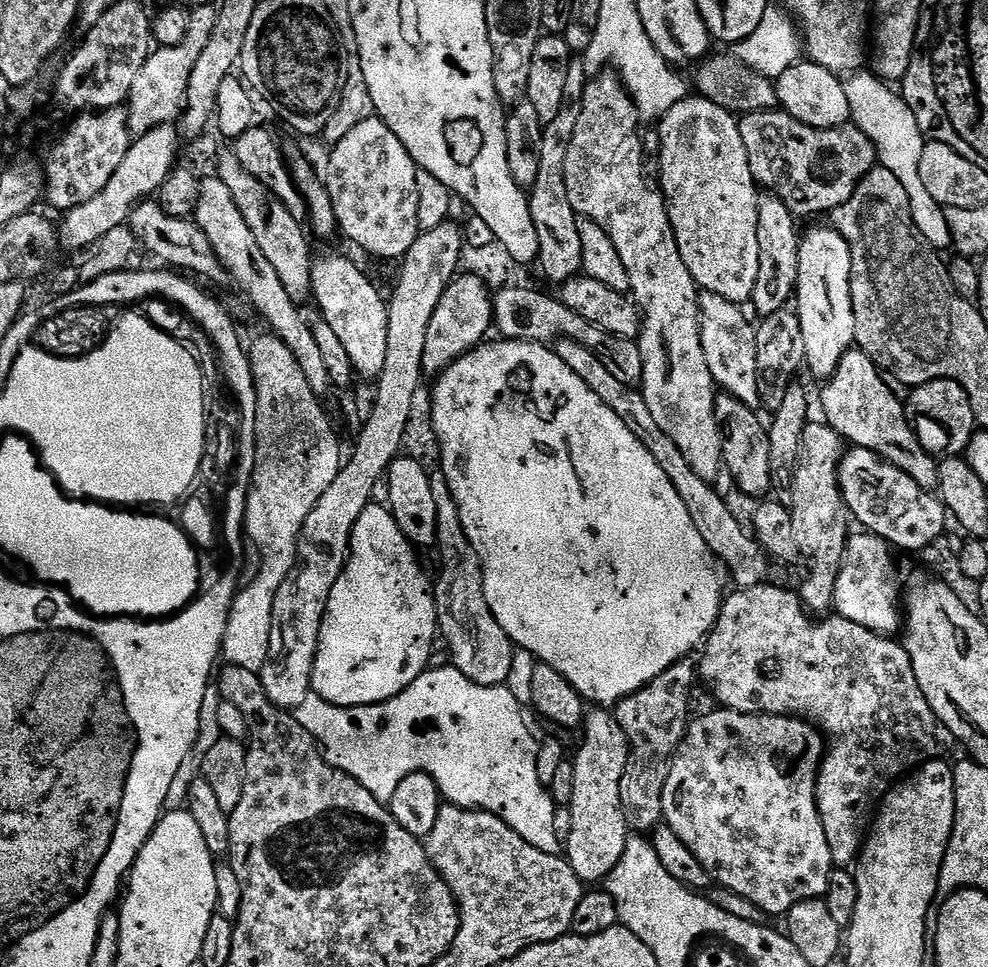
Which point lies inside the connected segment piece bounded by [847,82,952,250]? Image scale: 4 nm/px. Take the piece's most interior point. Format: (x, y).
(884, 116)

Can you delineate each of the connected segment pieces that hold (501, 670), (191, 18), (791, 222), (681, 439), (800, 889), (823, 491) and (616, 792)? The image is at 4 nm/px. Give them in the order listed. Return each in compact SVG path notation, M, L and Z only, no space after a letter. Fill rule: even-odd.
M436 470L431 477L434 503L438 506L438 538L434 548L440 551L440 577L435 577L434 591L439 635L443 643L448 643L451 667L480 686L507 685L516 648L506 630L498 626L498 618L494 618L486 602L484 571L474 546L470 546L470 538L466 538L466 530L462 530L462 518L444 473Z
M213 6L192 8L188 12L188 29L182 43L169 48L157 47L148 57L146 66L142 66L138 78L134 78L132 92L126 101L128 128L133 137L171 125L184 111L188 75L190 70L194 70L194 62L198 62L198 54L202 54L202 50L206 50L206 42L210 42L210 34L216 25L216 13L217 9Z
M764 194L758 206L758 282L754 282L754 294L750 301L756 307L757 317L763 318L789 307L796 294L798 278L798 254L801 233L796 233L797 217L774 195Z
M605 70L602 72L595 73L595 76L592 79L589 79L584 85L584 91L579 97L578 103L580 103L580 117L575 117L574 123L572 125L572 141L568 143L568 149L566 150L566 158L564 159L564 173L566 174L566 190L570 194L570 206L576 211L577 217L592 220L596 223L600 229L602 229L607 236L610 238L610 242L614 242L614 250L618 250L618 258L622 258L622 266L626 266L626 274L630 274L630 295L636 304L640 308L640 314L642 317L642 323L640 325L640 334L638 337L638 343L640 345L640 353L642 354L642 391L644 397L646 398L646 406L650 406L650 414L654 414L654 419L658 422L658 426L662 426L662 430L666 430L666 434L670 434L670 438L674 441L674 446L678 446L678 450L682 450L682 455L686 457L686 462L690 462L690 466L694 470L694 474L698 474L698 478L709 482L716 482L716 479L719 478L720 472L722 476L722 469L724 468L724 451L722 450L722 440L720 438L720 424L716 420L716 398L718 395L718 385L714 377L710 374L710 366L706 366L706 354L702 350L702 334L700 333L700 294L701 289L696 287L694 278L690 274L690 270L686 270L686 262L682 262L682 254L678 250L678 242L674 238L674 230L672 229L672 223L668 217L668 206L664 198L663 192L657 190L650 183L650 179L642 172L642 156L643 156L643 142L641 140L641 128L640 123L642 123L642 117L640 111L636 108L635 102L632 100L632 95L628 93L628 87L625 86L623 80L620 79L619 72L615 70Z
M721 707L720 712L708 712L705 716L700 716L691 721L688 726L688 731L684 741L678 746L676 755L672 758L670 766L670 774L666 778L666 786L662 794L662 806L664 807L663 823L670 826L670 830L674 830L674 834L678 834L678 838L682 838L682 842L686 842L686 846L690 846L690 850L694 850L694 854L698 858L698 862L702 862L702 866L709 874L712 875L713 881L719 887L729 888L734 890L734 894L742 894L742 898L750 898L750 902L754 902L760 907L769 917L783 917L793 906L798 902L806 902L807 900L819 900L826 894L826 886L830 882L830 874L833 870L832 855L830 854L830 846L826 843L826 830L822 830L822 818L820 811L816 805L816 779L820 776L820 766L824 762L824 754L826 751L826 741L819 728L814 724L808 723L807 720L802 720L798 716L778 716L775 714L753 714L751 712L734 712L730 708Z
M809 422L806 426L802 434L800 457L790 477L794 531L798 534L803 563L808 563L808 577L804 585L798 588L798 595L812 614L824 614L833 607L834 586L844 565L850 535L850 513L840 489L840 459L844 457L846 441L826 422L819 423Z
M592 710L587 713L586 719L582 725L582 739L579 741L578 747L575 749L576 756L574 756L574 763L576 769L574 770L574 794L571 804L567 807L570 810L570 834L566 841L566 859L568 864L574 870L574 874L578 874L578 878L585 885L592 886L596 883L595 880L600 880L600 882L607 881L610 870L614 870L614 866L618 866L618 862L622 858L622 854L626 850L626 842L630 835L630 829L628 827L628 819L624 816L624 811L622 810L622 774L626 770L626 762L628 761L628 739L626 734L622 730L622 726L617 722L615 715L608 710Z

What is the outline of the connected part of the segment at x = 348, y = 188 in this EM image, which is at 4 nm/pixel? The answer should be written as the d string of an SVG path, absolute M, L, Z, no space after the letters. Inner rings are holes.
M382 118L358 122L342 142L331 145L328 156L328 173L322 179L328 187L330 202L334 202L334 214L339 231L348 240L353 240L364 252L381 256L384 260L399 261L414 246L422 229L418 226L418 178L417 166L411 154L402 146L400 139L386 126Z

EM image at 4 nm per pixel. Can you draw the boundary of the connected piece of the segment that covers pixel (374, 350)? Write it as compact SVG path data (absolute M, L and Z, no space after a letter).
M317 255L312 261L312 296L314 301L316 300L315 307L318 309L321 316L323 316L326 322L330 322L330 330L334 330L335 336L337 336L340 341L342 341L342 346L346 349L346 354L350 358L352 363L352 371L357 377L365 376L363 378L368 382L375 382L379 380L382 374L382 366L386 363L386 330L388 329L388 305L386 303L385 297L380 297L380 292L375 288L374 285L368 281L368 276L355 264L352 260L347 260L344 256L320 256Z

